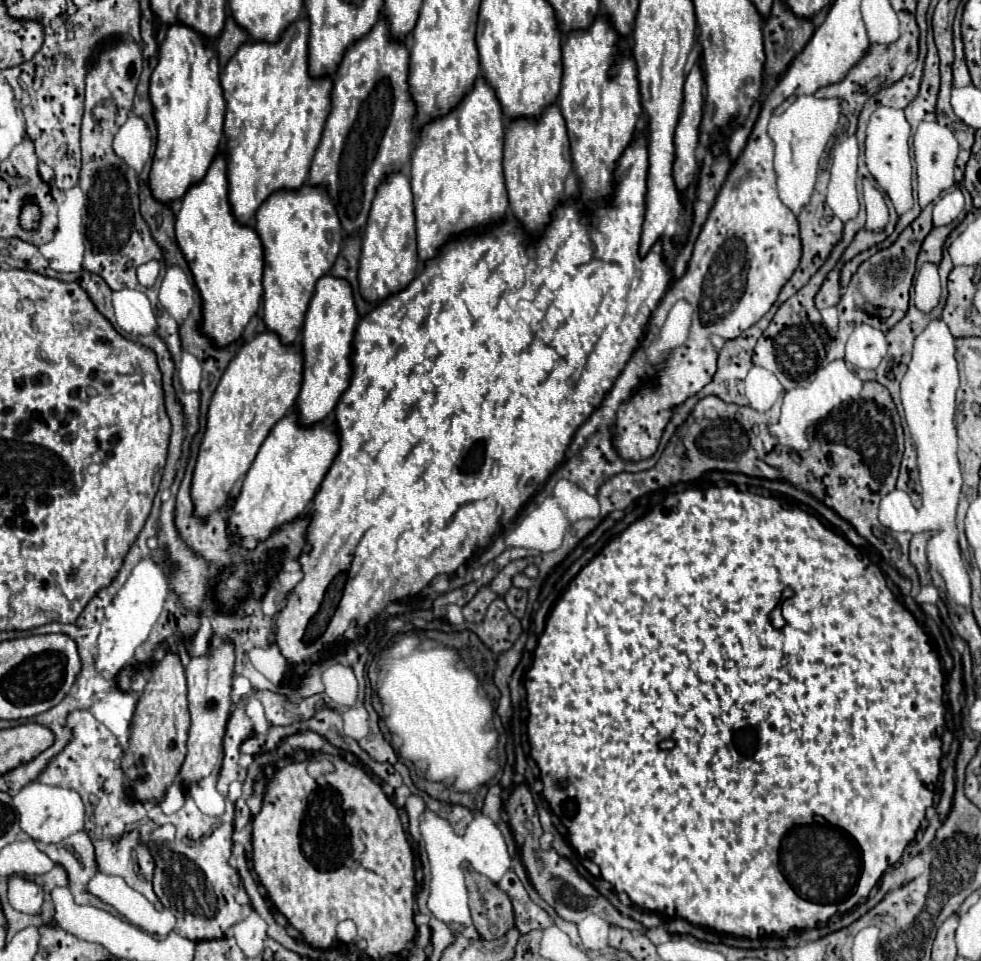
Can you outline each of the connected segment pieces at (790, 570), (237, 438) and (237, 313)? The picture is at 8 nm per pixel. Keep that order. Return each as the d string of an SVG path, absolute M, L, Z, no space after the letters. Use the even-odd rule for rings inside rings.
M725 485L725 487L705 487L705 489L685 489L685 491L677 491L677 493L665 493L661 501L657 501L643 517L639 517L637 521L633 521L627 529L623 529L617 537L613 537L607 547L603 547L567 585L567 589L563 591L563 595L559 597L559 601L553 605L551 613L547 615L547 623L545 623L545 631L537 641L537 647L533 651L533 663L527 669L525 677L523 677L523 685L525 685L525 693L527 693L527 707L529 707L529 719L527 719L527 735L529 735L529 745L531 745L531 757L537 761L539 769L541 769L541 781L545 785L543 795L551 807L551 811L561 819L561 823L567 827L569 831L569 841L571 845L577 849L577 853L581 855L581 849L585 851L585 855L601 869L601 877L605 877L605 881L609 881L617 891L625 891L627 897L635 905L639 905L645 911L653 911L653 913L661 913L667 915L669 919L687 919L693 925L705 925L709 929L715 931L723 931L729 935L737 935L737 937L749 937L749 939L757 939L757 931L765 933L765 935L779 935L785 937L789 933L789 929L807 929L807 927L815 927L817 923L827 921L831 915L835 913L845 913L851 907L855 907L861 899L865 899L869 895L869 891L877 885L879 875L893 863L897 863L907 847L909 841L915 839L915 833L921 827L921 821L925 819L925 811L927 807L933 805L933 785L915 785L915 783L937 783L937 777L941 773L939 767L939 759L941 755L945 755L945 751L941 751L941 735L943 735L943 743L945 741L961 741L963 737L963 729L961 729L961 707L959 705L959 693L957 687L953 683L955 675L951 673L951 683L945 685L945 701L943 701L943 673L947 677L947 671L941 671L941 661L949 661L945 659L945 655L935 653L931 647L931 638L924 631L923 627L917 622L915 617L904 607L904 605L894 596L892 591L887 589L887 581L885 575L879 567L871 560L863 561L861 553L843 537L837 537L835 531L827 529L817 517L805 513L799 507L787 505L783 498L765 497L757 495L753 491L741 491L735 485ZM785 587L793 589L793 597L783 599L781 591ZM781 605L781 613L785 619L785 627L775 629L769 621L769 613L773 611L773 607ZM663 739L671 739L675 743L673 749L663 751L659 749L659 741ZM885 783L891 783L891 793L885 787ZM811 815L823 815L829 823L835 825L799 825L795 827L795 823L811 823ZM819 897L833 897L833 903L811 903L811 901L819 901Z
M273 331L259 333L253 341L243 343L235 359L227 365L227 371L223 373L209 405L207 431L201 441L191 487L195 515L207 517L225 505L235 483L249 471L271 427L293 409L301 381L301 345L281 343L279 335Z
M217 153L205 177L191 185L181 199L181 211L175 217L175 235L179 247L189 263L195 285L203 297L203 331L215 335L219 343L233 343L243 335L245 325L257 313L259 301L263 295L261 277L263 277L263 245L253 225L243 225L235 219L229 199L227 199L227 161L225 153Z

